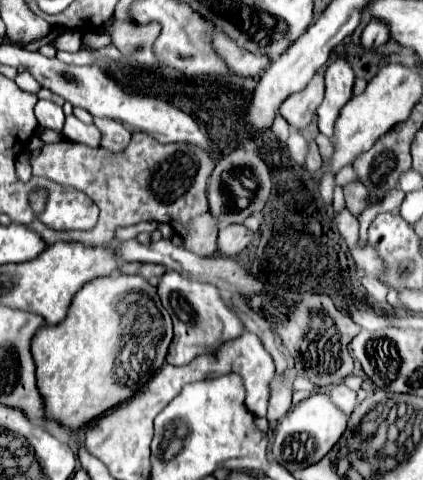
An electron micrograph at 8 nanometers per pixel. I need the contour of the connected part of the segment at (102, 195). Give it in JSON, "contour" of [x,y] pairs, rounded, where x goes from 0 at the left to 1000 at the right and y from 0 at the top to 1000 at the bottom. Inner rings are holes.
{"contour":[[[319,275],[300,313],[291,313],[281,321],[258,321],[243,308],[206,308],[196,300],[182,300],[182,296],[144,292],[135,300],[106,300],[97,321],[87,329],[78,329],[73,342],[78,342],[83,367],[106,367],[135,383],[168,388],[168,392],[201,400],[239,438],[229,471],[210,483],[135,483],[135,479],[121,479],[111,471],[97,471],[92,463],[73,467],[69,475],[92,483],[92,492],[116,508],[187,504],[201,513],[215,513],[215,508],[234,513],[234,508],[267,500],[272,475],[314,471],[314,467],[348,458],[348,463],[404,467],[404,475],[428,492],[433,513],[442,521],[452,521],[456,529],[470,529],[470,533],[504,533],[508,529],[518,467],[499,454],[499,446],[489,446],[489,413],[485,413],[489,367],[499,363],[499,354],[508,346],[508,321],[499,321],[494,313],[480,313],[475,304],[461,304],[461,300],[381,300],[366,288],[357,288],[352,279]]]}

